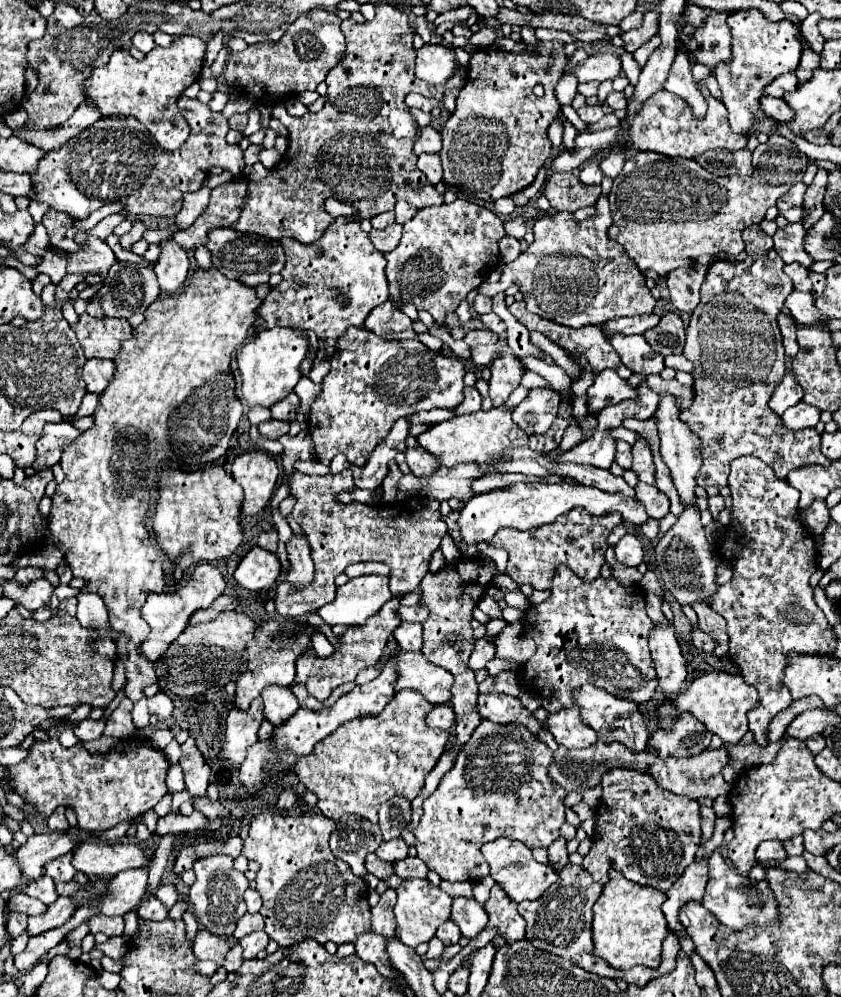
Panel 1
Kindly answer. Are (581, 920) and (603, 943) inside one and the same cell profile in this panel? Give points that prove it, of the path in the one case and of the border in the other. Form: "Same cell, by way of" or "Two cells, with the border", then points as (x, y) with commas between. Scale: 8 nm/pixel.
Two cells, with the border (599, 899), (593, 908), (592, 937), (594, 940), (594, 953), (598, 957), (605, 959), (608, 965), (615, 969)

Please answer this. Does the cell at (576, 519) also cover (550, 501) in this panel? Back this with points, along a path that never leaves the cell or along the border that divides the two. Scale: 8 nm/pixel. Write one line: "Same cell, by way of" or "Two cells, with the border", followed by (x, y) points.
Two cells, with the border (539, 527), (554, 523), (558, 517), (565, 515), (574, 507), (584, 507), (584, 509), (588, 510), (588, 513), (594, 515), (603, 514)

